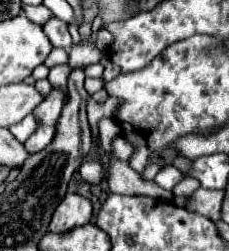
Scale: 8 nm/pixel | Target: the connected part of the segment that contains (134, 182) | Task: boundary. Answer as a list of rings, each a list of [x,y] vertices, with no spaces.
[[[111,157],[109,161],[109,175],[107,183],[113,193],[125,193],[125,195],[151,195],[155,199],[171,201],[173,193],[161,189],[155,185],[155,181],[143,181],[141,175],[133,173],[133,169],[127,165],[127,161],[119,161]]]

